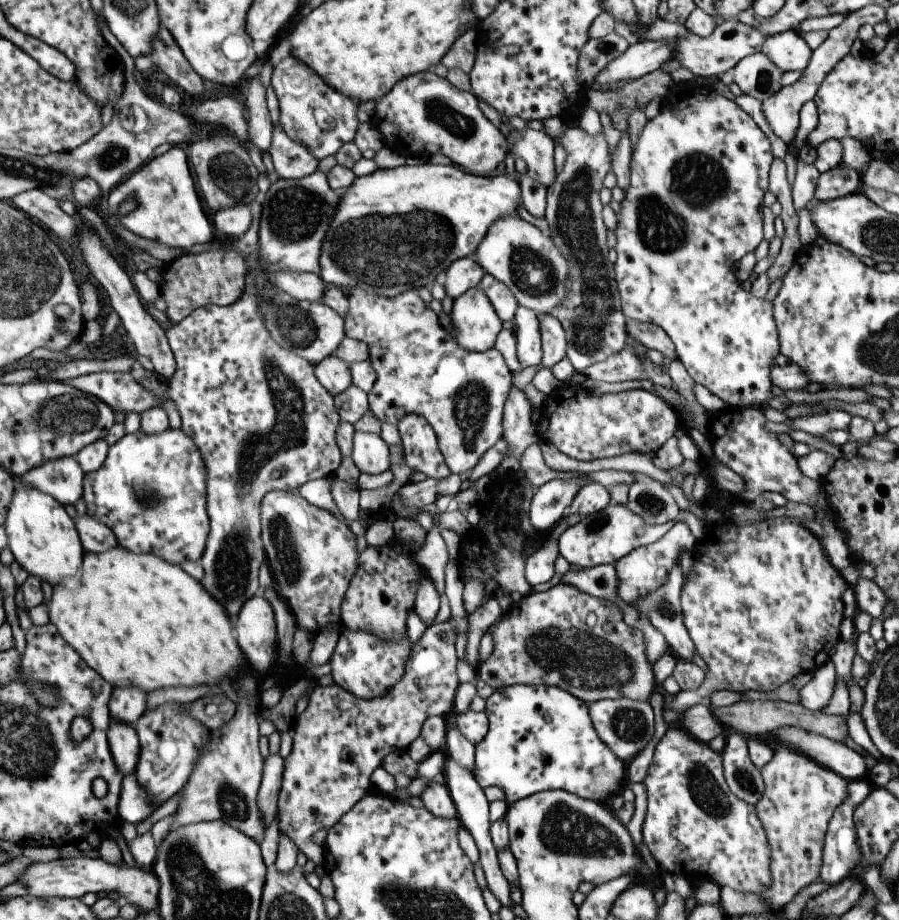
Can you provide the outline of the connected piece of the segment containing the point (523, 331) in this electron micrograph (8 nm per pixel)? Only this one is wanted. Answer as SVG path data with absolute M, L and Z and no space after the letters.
M518 305L513 317L516 357L522 368L537 366L542 359L537 314Z

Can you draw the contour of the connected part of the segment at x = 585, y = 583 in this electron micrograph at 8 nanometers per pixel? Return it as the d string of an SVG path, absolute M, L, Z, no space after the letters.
M599 565L590 569L570 569L561 575L559 584L572 586L590 597L612 602L621 609L622 621L625 625L634 627L639 613L617 598L616 590L613 588L614 580L614 565Z

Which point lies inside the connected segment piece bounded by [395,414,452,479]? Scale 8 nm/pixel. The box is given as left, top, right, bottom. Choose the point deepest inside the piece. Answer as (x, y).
(420, 452)

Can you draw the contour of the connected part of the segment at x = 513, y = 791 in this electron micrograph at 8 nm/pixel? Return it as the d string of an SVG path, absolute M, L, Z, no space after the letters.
M509 685L495 689L484 700L488 720L487 734L473 746L473 775L482 788L497 787L512 806L518 800L541 791L561 789L600 804L620 793L626 782L626 763L597 736L587 704L572 694L551 685Z

